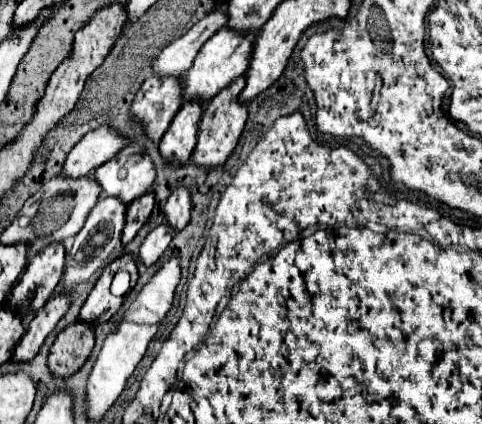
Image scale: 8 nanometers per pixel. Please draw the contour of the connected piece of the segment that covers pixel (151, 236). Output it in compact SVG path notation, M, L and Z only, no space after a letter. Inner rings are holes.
M162 223L162 225L154 227L154 229L148 233L148 237L144 239L144 243L142 243L142 249L140 249L140 255L138 255L140 263L146 265L146 267L150 267L152 263L156 263L158 257L160 257L160 255L166 251L166 247L170 245L172 237L174 237L174 229L172 229L168 223Z

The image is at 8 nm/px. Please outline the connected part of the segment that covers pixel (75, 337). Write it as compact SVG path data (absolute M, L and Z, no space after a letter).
M76 321L68 325L56 337L50 349L50 357L48 357L50 371L62 379L74 375L88 359L92 347L94 347L94 325L92 323Z

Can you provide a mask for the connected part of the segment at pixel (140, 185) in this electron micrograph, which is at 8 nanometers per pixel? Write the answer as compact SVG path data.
M132 143L114 159L100 165L94 177L106 195L120 195L124 203L130 203L150 189L156 179L156 167L144 147Z

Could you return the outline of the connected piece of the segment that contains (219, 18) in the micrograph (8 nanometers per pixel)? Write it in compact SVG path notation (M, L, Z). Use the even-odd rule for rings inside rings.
M224 9L210 11L204 19L200 19L188 33L170 43L154 63L156 75L184 75L188 67L194 63L200 47L224 25L228 23L228 13Z

